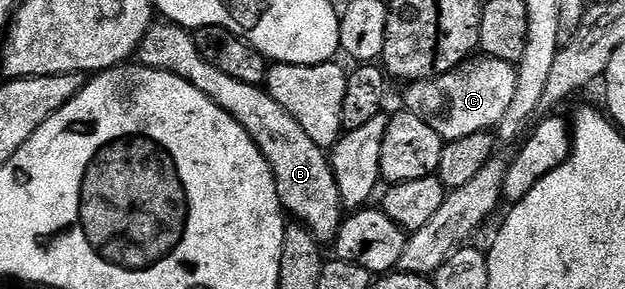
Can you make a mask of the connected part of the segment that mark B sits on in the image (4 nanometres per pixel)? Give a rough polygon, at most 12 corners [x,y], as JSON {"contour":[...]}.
{"contour":[[152,24],[138,64],[213,99],[257,143],[284,214],[321,243],[345,210],[328,154],[263,85]]}

